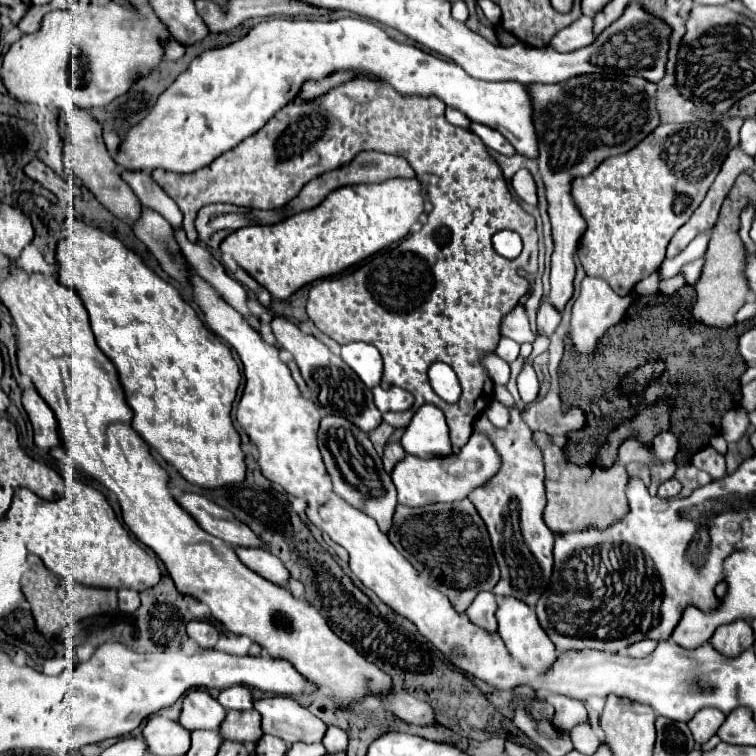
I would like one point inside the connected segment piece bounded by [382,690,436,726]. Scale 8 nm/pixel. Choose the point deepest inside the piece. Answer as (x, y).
(407, 707)

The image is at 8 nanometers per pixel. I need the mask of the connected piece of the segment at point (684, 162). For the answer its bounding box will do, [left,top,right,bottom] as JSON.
[572,116,742,296]

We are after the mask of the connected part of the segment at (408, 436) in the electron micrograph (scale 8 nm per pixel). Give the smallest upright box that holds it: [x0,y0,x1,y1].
[402,404,452,458]

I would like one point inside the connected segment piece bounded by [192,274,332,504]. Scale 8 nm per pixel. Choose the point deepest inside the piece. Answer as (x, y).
(283, 424)

